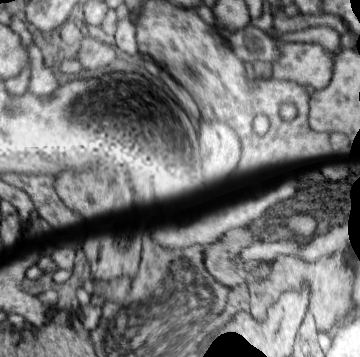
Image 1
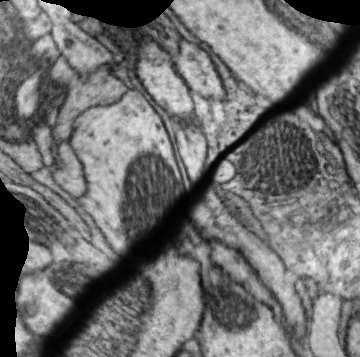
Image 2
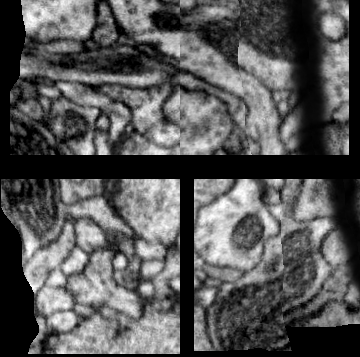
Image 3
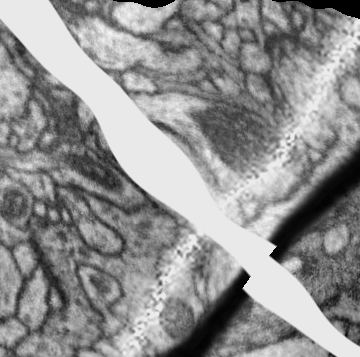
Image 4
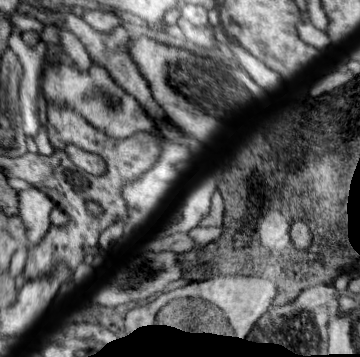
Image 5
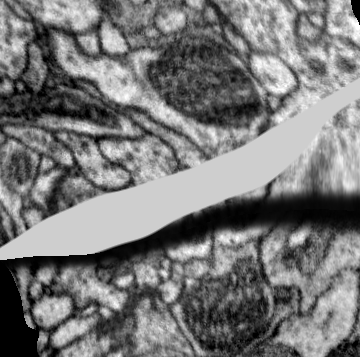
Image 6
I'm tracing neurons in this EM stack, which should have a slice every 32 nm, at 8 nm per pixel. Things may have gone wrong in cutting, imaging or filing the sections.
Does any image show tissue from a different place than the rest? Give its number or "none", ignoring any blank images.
2

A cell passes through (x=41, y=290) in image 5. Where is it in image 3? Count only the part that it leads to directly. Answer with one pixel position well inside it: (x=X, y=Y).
(x=50, y=300)

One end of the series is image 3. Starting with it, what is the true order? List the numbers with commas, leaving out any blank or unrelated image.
3, 1, 6, 4, 5

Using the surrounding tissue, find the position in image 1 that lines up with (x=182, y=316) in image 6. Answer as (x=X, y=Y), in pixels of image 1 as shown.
(x=97, y=344)

